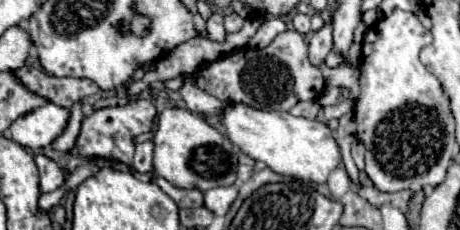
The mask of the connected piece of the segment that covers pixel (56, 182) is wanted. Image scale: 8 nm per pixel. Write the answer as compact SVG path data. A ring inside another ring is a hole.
M39 154L39 156L35 156L35 164L39 168L39 188L41 188L41 192L53 192L53 190L63 186L65 174L53 160Z

